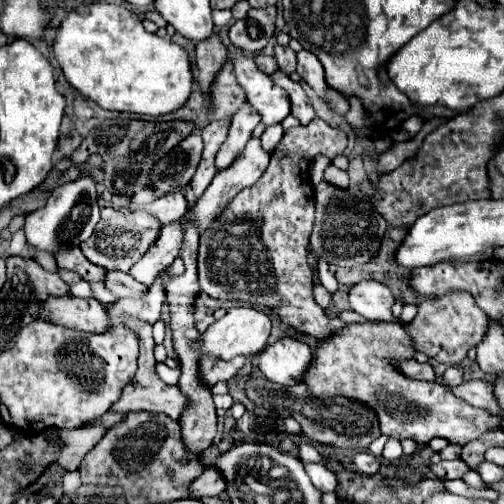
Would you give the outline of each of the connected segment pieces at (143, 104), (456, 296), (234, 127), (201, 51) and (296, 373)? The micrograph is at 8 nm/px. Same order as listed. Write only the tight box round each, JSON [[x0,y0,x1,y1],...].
[[53,2,193,116],[409,292,487,364],[215,104,259,172],[195,30,227,92],[251,336,309,384]]

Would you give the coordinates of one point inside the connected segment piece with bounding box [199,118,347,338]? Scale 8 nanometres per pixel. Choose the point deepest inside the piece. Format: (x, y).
(263, 236)

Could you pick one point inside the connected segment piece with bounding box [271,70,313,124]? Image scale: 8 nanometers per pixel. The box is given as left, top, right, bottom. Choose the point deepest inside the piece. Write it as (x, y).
(300, 108)

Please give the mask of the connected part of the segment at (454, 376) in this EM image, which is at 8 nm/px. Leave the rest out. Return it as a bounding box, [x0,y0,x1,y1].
[443,368,463,388]

